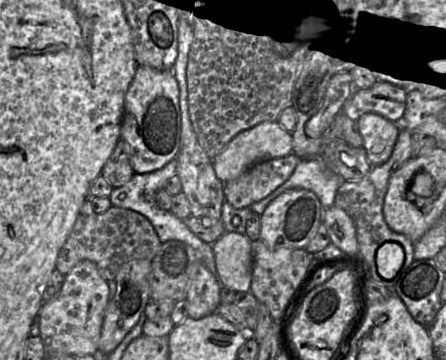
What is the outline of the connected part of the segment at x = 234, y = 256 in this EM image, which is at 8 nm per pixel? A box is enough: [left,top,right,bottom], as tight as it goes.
[212,232,253,293]

